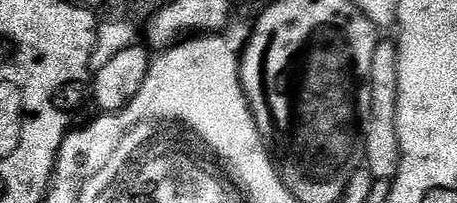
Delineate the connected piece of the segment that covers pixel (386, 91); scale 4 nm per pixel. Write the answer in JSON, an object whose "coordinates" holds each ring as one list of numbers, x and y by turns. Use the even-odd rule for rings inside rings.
{"coordinates":[[379,40,376,52,372,52,372,72,370,73,372,104,366,121,366,148,364,166,376,180,393,180,400,172,400,140,396,128,396,108,400,92,400,60,397,41]]}

